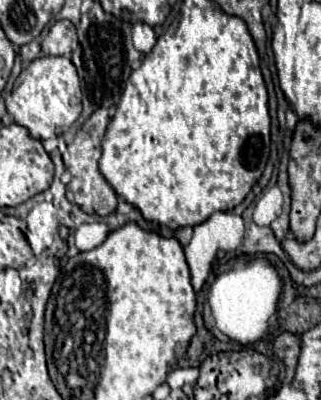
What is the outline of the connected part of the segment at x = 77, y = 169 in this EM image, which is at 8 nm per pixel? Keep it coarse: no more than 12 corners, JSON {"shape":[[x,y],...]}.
{"shape":[[95,110],[69,144],[67,200],[115,212],[115,190],[97,168],[109,112]]}

